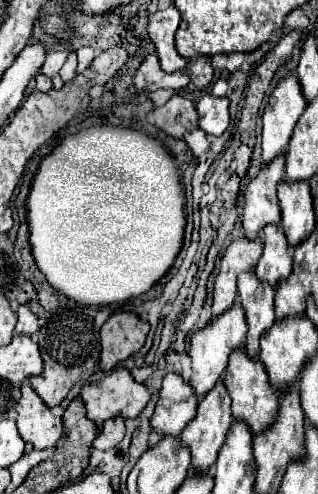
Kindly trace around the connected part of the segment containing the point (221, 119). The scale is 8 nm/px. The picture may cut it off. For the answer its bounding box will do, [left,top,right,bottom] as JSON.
[196,95,230,135]

